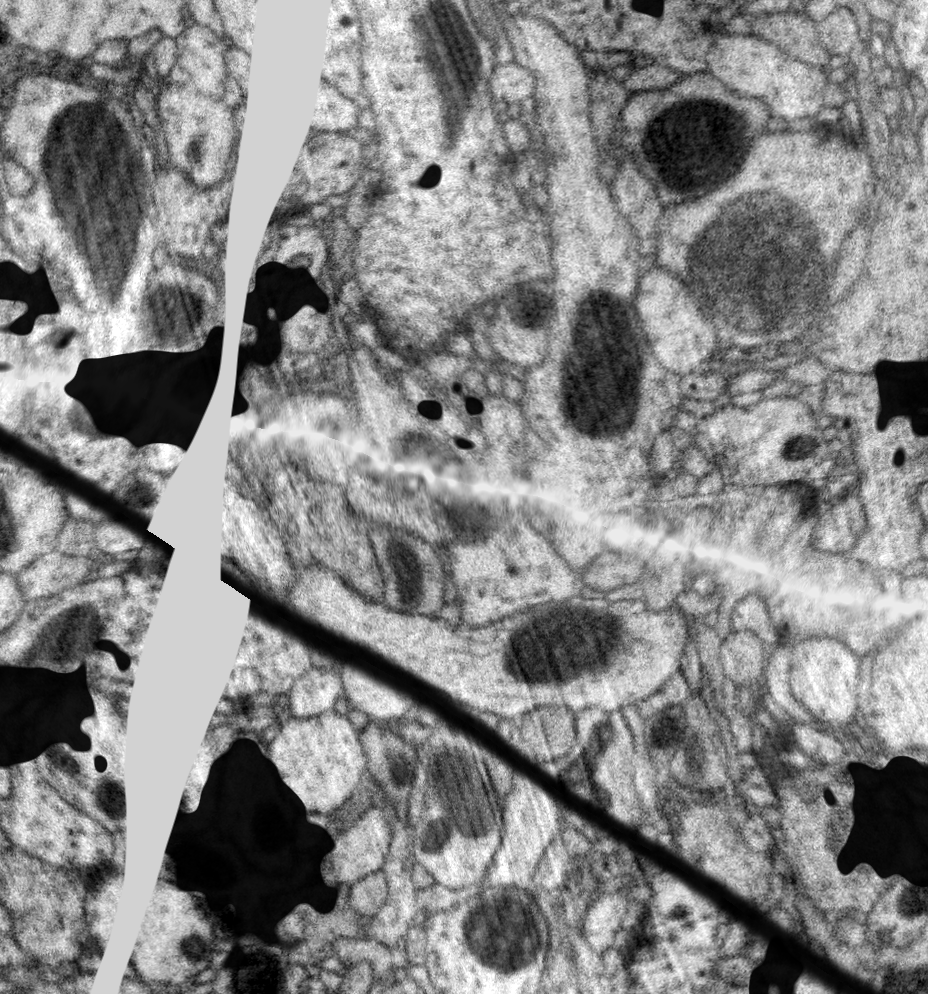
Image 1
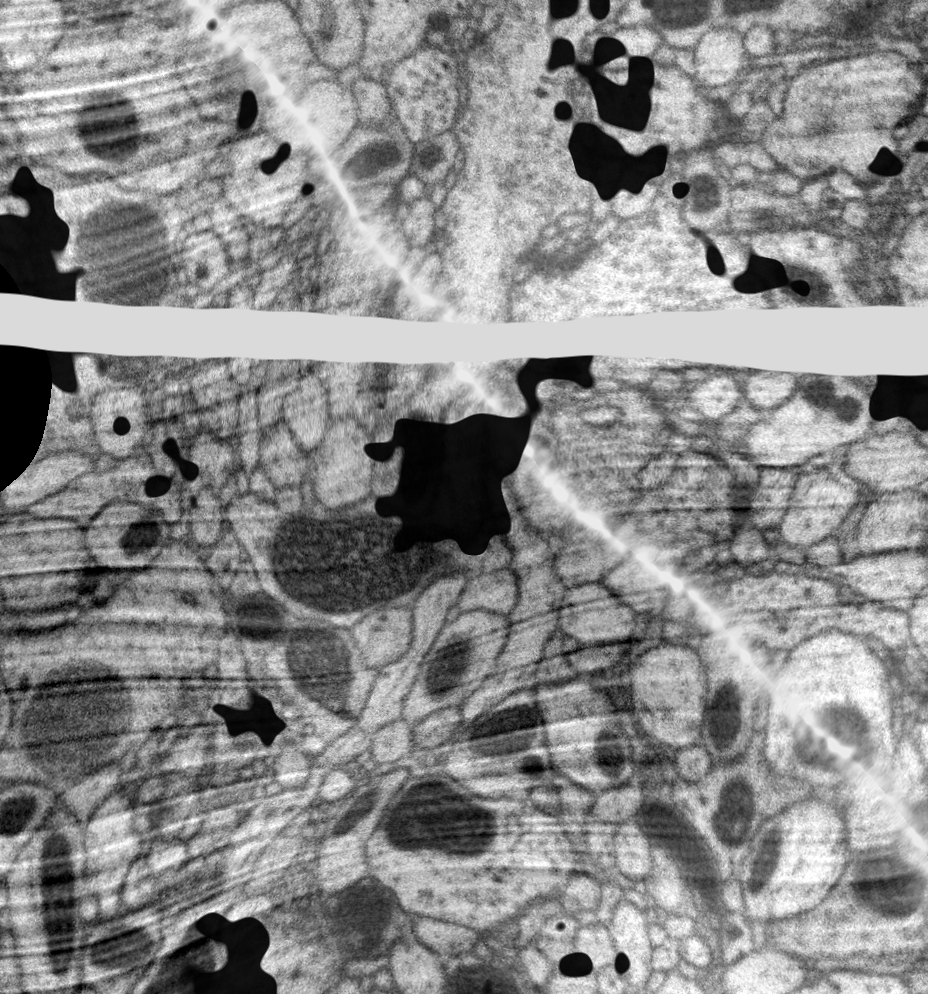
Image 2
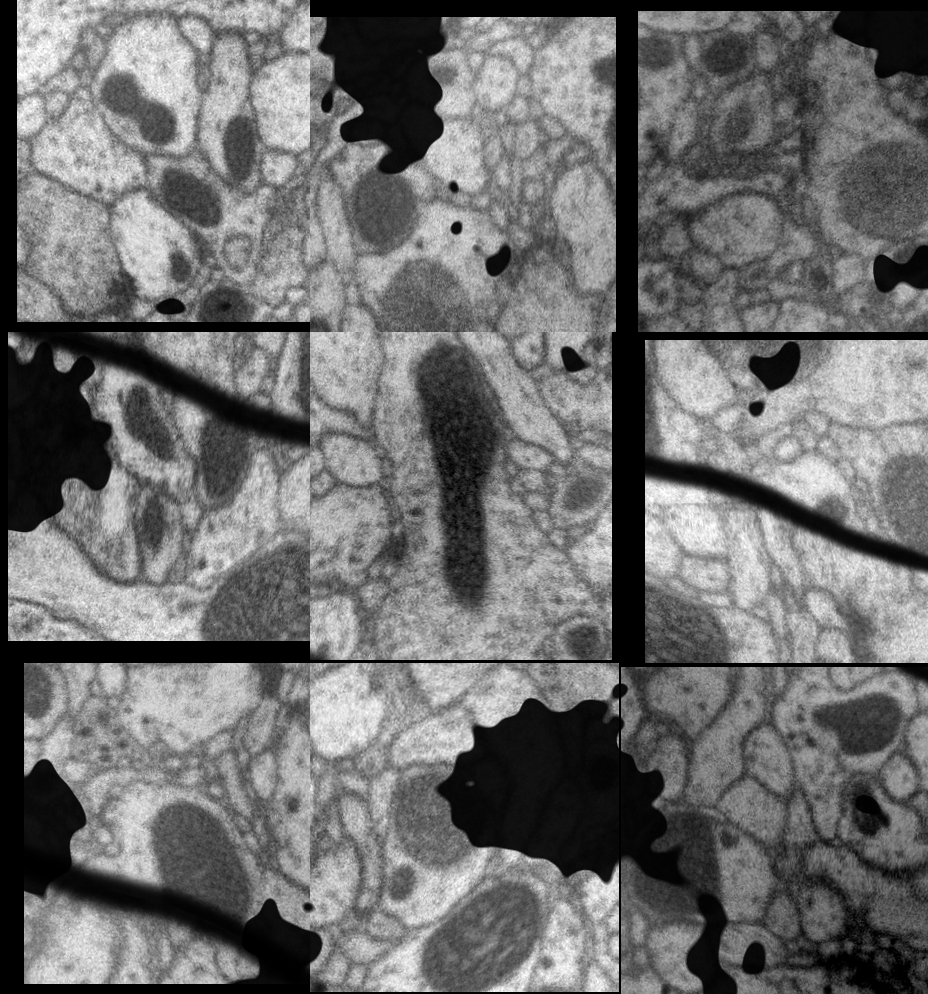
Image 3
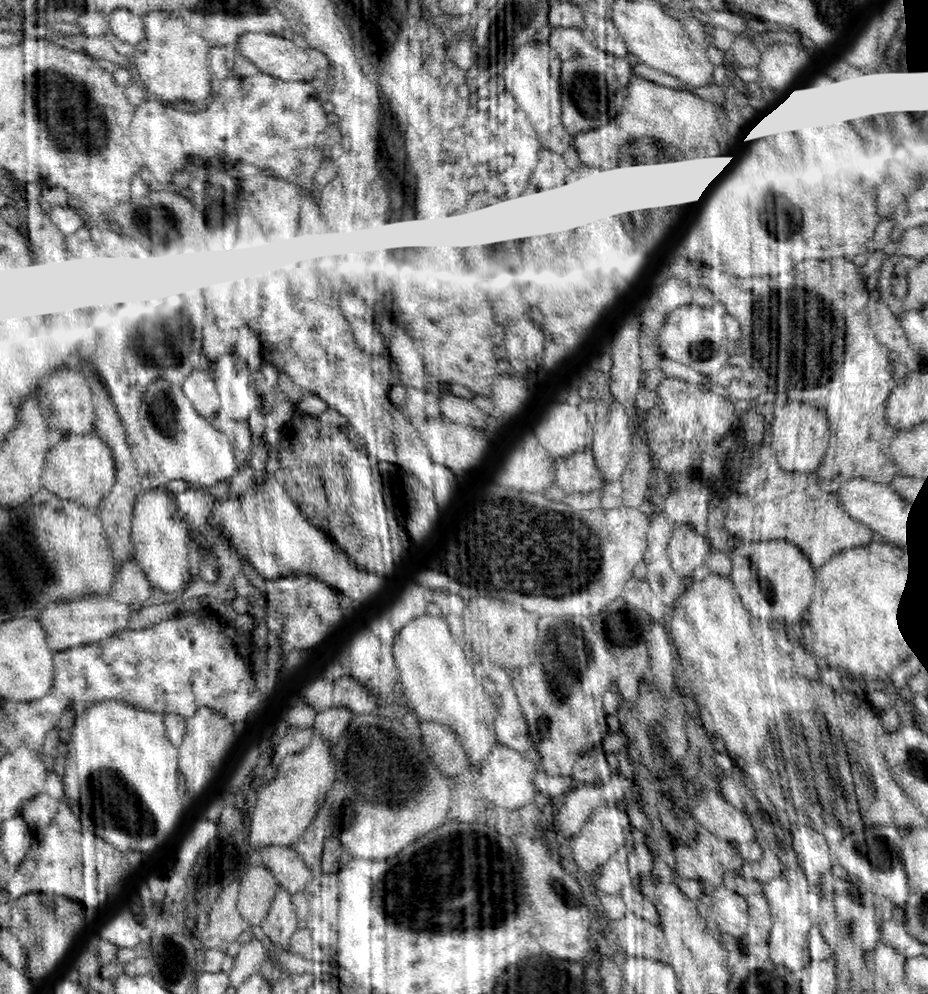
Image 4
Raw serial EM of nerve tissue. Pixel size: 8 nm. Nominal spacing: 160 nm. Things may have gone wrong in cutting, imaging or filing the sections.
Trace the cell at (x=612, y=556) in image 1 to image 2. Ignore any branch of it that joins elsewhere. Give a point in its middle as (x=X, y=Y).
(x=279, y=457)

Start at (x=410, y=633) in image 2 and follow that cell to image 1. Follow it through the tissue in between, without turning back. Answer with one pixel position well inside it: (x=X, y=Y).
(x=550, y=734)

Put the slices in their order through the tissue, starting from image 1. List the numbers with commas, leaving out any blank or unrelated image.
1, 3, 4, 2

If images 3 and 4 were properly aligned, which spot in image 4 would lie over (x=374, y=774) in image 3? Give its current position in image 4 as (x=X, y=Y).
(x=322, y=718)

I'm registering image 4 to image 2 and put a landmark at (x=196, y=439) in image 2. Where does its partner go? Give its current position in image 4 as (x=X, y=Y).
(x=707, y=448)

